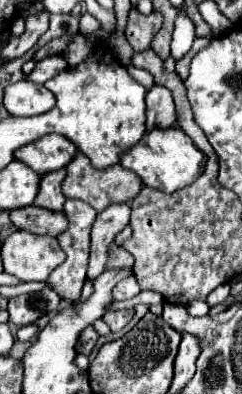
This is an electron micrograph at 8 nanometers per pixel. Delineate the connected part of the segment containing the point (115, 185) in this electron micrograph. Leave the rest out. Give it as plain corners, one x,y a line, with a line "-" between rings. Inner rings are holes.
77,153
75,159
67,165
67,177
61,185
63,195
67,199
81,199
81,201
89,203
97,213
103,211
107,205
133,201
133,197
141,191
141,187
143,187
143,183
139,181
139,177
135,173
123,169
121,165
113,165
113,167
107,167
107,169
99,171
99,169
91,167
89,159
83,153

